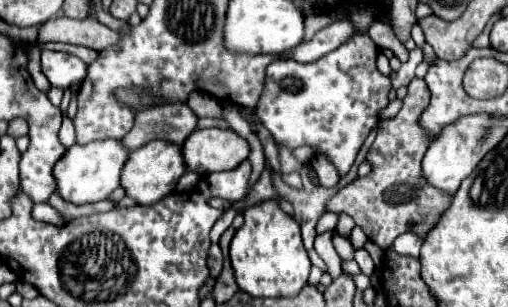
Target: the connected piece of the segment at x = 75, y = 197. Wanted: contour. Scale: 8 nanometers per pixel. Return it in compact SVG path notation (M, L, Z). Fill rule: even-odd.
M99 140L85 146L71 146L61 162L53 168L53 178L57 178L57 194L71 204L89 204L105 200L119 186L119 172L129 156L129 150L121 146L119 140Z

